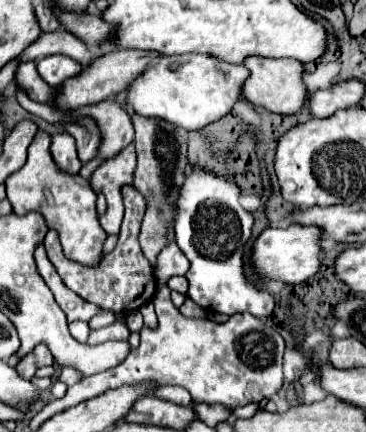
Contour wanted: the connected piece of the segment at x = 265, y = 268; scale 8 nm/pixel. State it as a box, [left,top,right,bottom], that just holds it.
[251,225,323,285]

